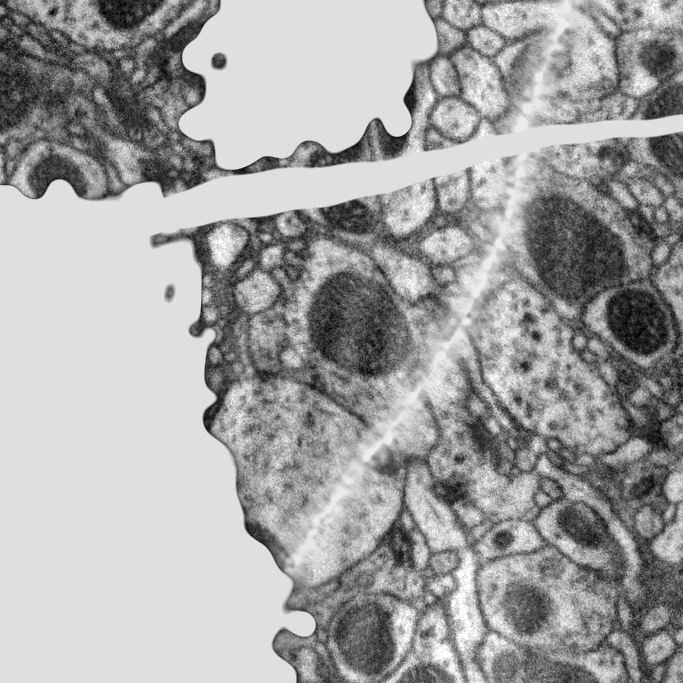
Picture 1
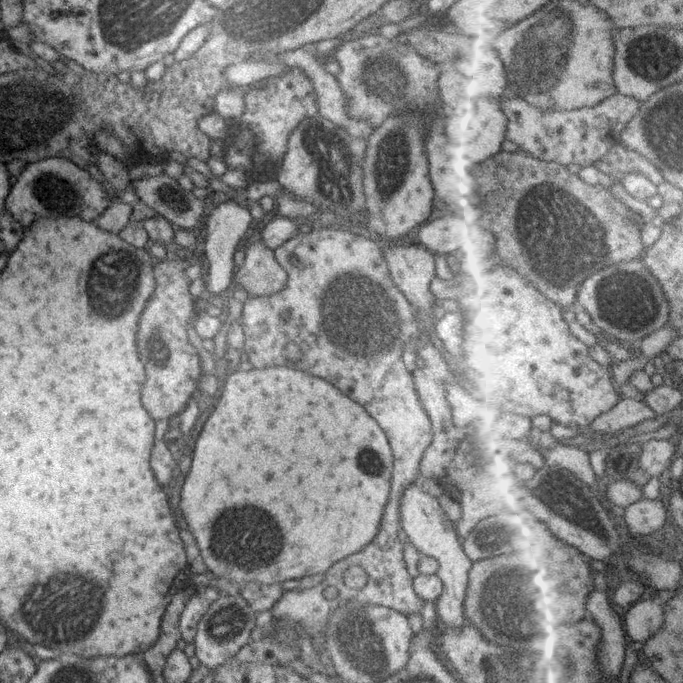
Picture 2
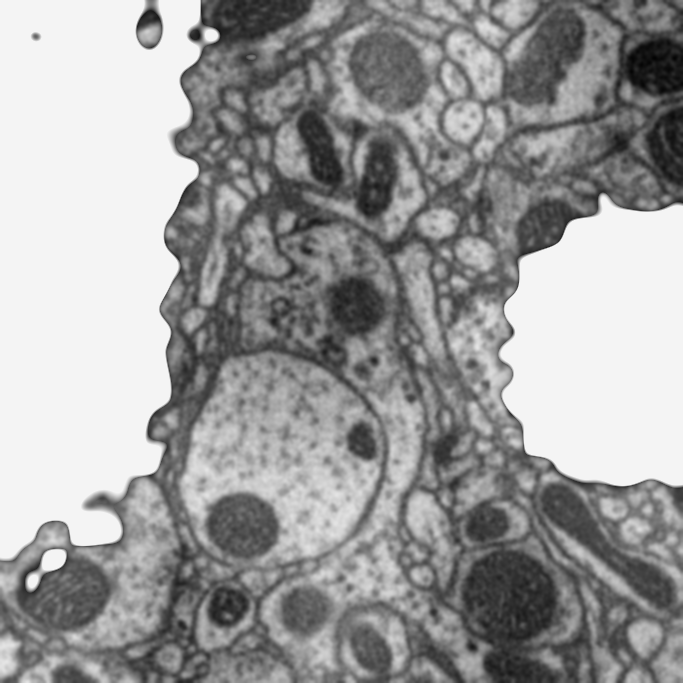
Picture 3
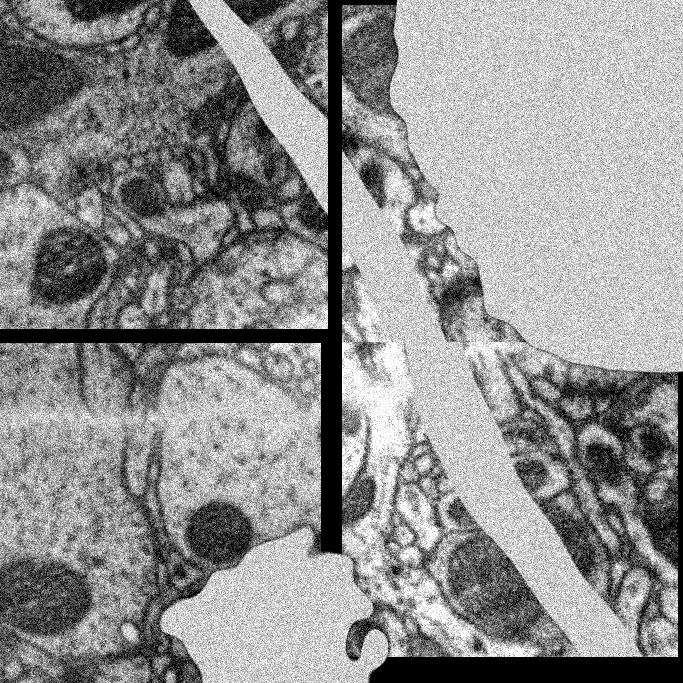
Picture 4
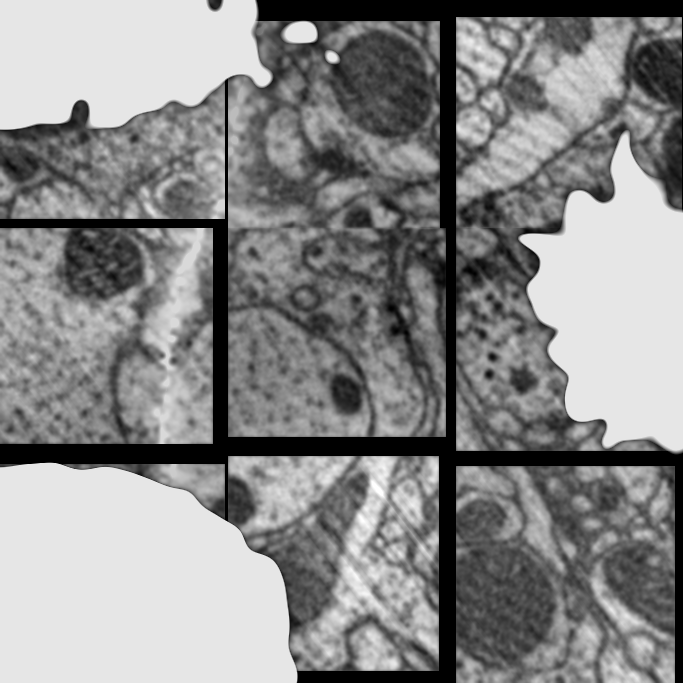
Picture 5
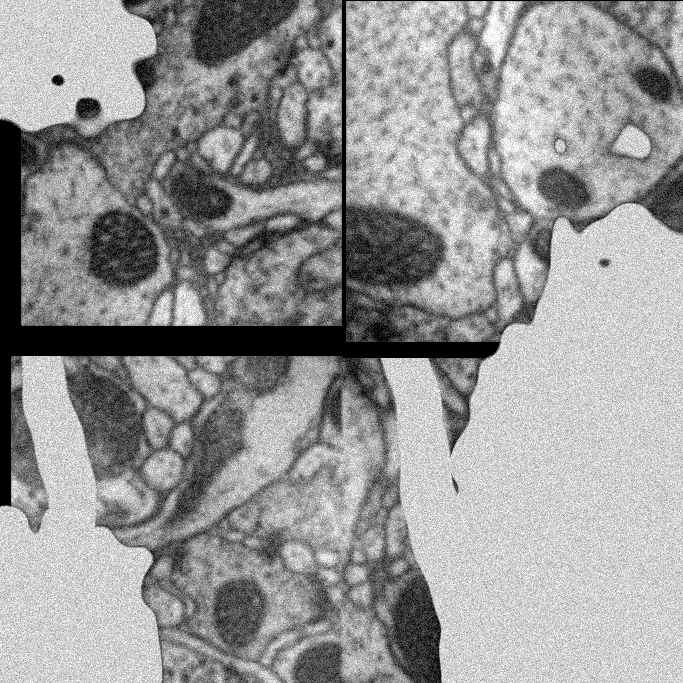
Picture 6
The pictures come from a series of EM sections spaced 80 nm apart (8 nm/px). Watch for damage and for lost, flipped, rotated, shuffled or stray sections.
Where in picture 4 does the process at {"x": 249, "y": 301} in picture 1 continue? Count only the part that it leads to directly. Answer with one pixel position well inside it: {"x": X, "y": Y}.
{"x": 202, "y": 225}

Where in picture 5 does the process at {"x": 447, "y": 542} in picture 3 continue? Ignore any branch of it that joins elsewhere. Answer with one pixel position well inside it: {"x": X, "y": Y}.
{"x": 411, "y": 507}

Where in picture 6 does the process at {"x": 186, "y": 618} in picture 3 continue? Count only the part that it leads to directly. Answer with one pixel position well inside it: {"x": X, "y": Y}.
{"x": 508, "y": 303}

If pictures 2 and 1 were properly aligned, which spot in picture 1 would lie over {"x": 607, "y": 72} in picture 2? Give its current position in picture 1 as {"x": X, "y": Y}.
{"x": 611, "y": 68}

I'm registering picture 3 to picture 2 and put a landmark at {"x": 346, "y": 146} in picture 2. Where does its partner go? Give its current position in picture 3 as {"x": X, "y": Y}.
{"x": 345, "y": 134}

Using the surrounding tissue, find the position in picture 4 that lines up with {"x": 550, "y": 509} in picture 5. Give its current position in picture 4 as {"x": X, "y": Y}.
{"x": 594, "y": 464}

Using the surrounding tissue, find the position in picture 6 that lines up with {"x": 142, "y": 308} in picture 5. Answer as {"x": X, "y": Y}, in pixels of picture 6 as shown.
{"x": 153, "y": 298}

